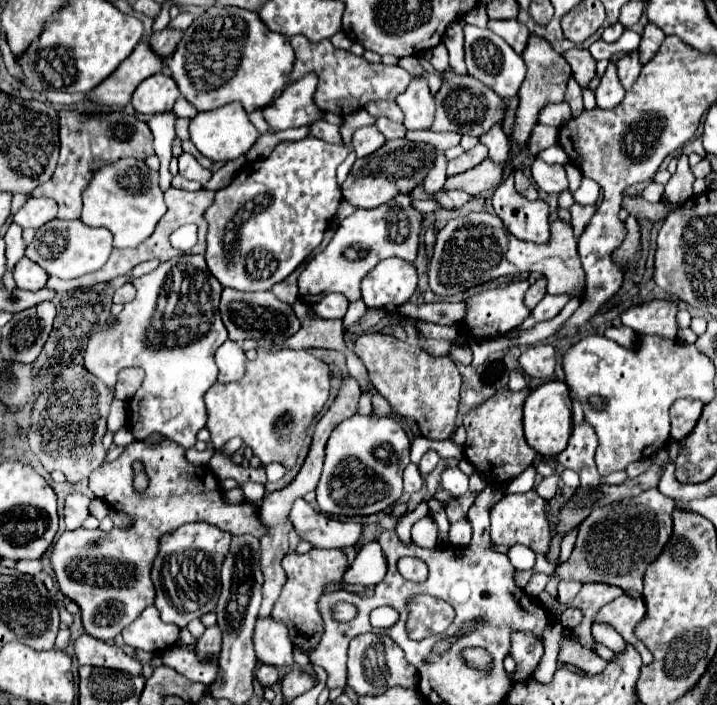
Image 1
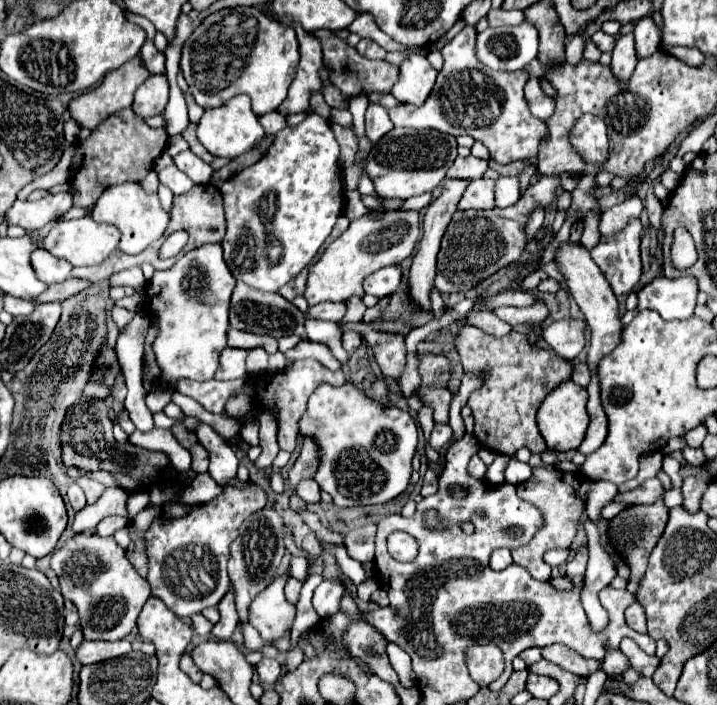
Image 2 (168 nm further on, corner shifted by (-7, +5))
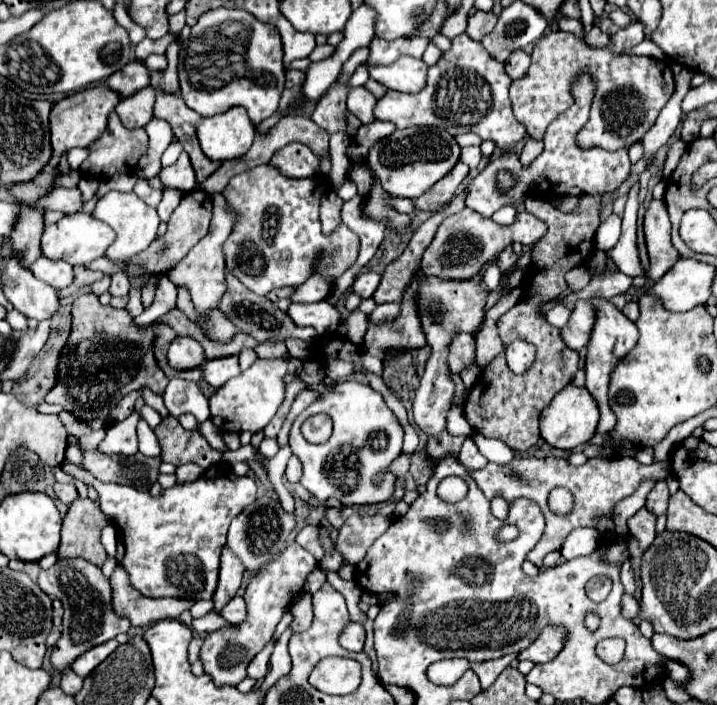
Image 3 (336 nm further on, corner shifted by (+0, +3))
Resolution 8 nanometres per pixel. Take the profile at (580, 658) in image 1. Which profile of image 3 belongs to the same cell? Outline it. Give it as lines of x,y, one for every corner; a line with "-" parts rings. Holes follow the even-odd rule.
547,626
543,634
519,654
519,660
531,660
535,664
549,662
555,658
564,645
566,631
561,626

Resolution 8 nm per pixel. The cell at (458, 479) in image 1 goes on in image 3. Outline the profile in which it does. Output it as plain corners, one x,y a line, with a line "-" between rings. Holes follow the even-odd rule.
467,438
461,446
459,452
459,462
467,468
467,470
481,470
487,464
487,458
477,450
475,442
471,438

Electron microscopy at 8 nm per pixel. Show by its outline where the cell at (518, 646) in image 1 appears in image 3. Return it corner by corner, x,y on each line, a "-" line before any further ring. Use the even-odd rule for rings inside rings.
507,654
507,656
497,658
497,660
473,664
473,668
475,668
475,672
477,672
479,680
481,680
481,686
483,686
483,688
489,688
489,686
495,682
497,674
499,674
505,666
509,666
509,662
515,660
515,658
517,658
517,654

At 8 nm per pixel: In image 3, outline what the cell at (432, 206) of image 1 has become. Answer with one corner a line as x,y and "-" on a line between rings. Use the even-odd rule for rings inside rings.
345,178
343,186
339,186
335,192
337,192
337,196
339,196
339,198
349,200
349,198
353,198
353,196
357,194
357,186
355,186
355,182
353,182
351,178

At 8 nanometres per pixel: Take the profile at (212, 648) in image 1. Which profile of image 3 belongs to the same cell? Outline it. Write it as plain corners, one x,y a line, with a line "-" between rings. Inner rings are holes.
225,548
221,554
221,572
219,572
219,584
213,596
215,614
221,614
223,606
237,594
243,580
243,566
241,562

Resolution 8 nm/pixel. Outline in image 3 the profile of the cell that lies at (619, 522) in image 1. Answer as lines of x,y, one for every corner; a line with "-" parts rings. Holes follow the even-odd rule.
647,508
637,510
637,514
627,522
631,536
639,542
639,548
645,552
647,546
655,540
655,514
651,514

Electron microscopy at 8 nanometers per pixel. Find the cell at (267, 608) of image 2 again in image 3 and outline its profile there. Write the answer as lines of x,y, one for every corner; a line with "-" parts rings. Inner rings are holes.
235,596
221,612
221,616
231,622
231,624
239,624
243,622
243,618
247,616
247,604
245,604
245,598
243,596

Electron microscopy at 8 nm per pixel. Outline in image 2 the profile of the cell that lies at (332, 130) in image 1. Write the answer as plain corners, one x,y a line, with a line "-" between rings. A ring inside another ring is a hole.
312,94
312,96
310,96
310,108
312,108
312,112
316,112
316,114
320,114
320,116
326,116
326,120
328,120
330,106
324,102
322,94

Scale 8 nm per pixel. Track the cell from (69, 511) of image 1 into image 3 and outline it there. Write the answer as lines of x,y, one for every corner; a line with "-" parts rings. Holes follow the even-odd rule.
55,484
55,496
63,502
63,504
71,504
75,498
77,498
77,490
73,484

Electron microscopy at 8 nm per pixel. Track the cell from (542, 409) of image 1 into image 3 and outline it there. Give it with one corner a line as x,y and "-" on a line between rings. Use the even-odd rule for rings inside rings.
569,384
559,394
555,394
555,398
543,410
539,430
541,430
541,438
549,446
559,448
559,450
571,450
593,438
597,422
599,422
599,410
597,410
593,396
585,388
577,388
577,386

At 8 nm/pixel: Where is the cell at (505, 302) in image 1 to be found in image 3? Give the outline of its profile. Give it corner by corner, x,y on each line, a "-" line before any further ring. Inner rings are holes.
557,304
557,306
553,306
551,310
547,310
543,316
547,318
547,322
549,322
551,326
555,326
555,328
563,328
565,322
569,320
569,314
571,314
571,310
569,310
567,306

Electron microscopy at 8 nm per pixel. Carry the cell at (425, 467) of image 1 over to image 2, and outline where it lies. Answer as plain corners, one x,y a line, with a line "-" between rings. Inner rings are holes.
434,424
434,430
430,434
430,446
434,450
444,448
452,438
452,428
448,424

